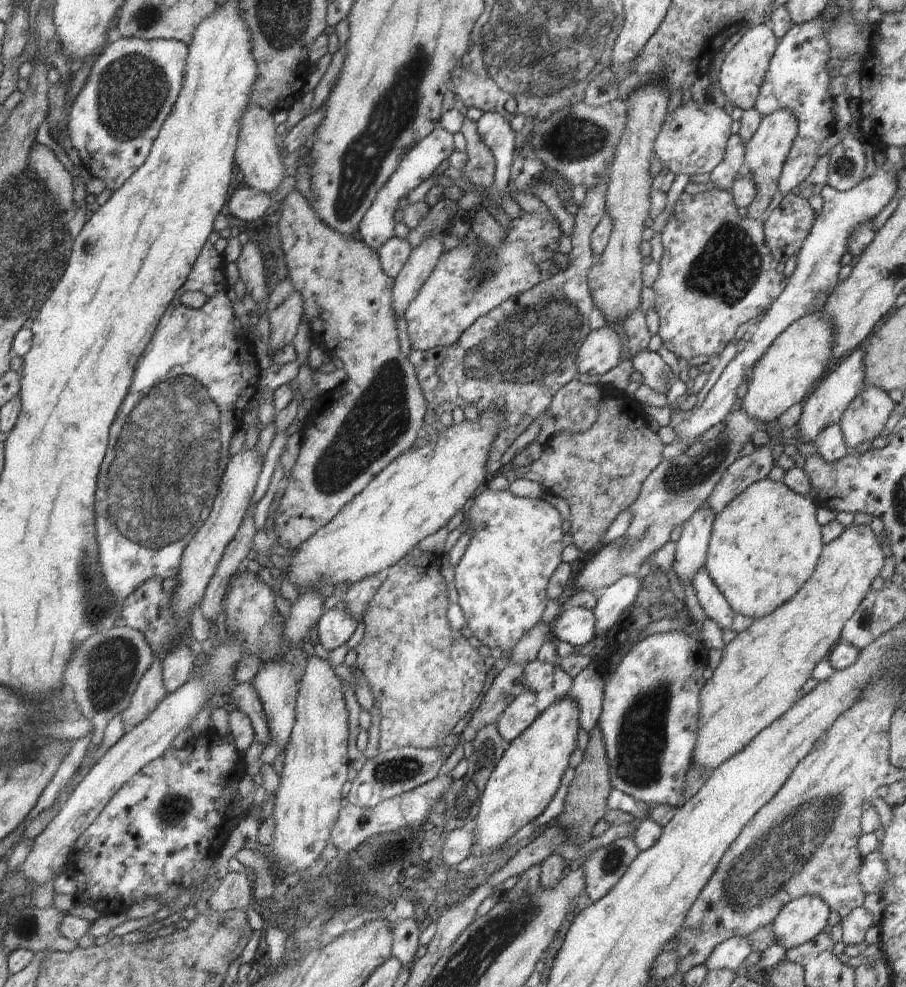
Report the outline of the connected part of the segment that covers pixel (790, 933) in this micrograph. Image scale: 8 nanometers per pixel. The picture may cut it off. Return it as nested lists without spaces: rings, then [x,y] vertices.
[[[806,895],[792,899],[771,924],[773,938],[786,950],[803,945],[823,932],[830,912],[820,897]]]

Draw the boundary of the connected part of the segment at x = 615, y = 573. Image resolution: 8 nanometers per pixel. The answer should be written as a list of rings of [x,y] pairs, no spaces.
[[[740,408],[724,422],[721,435],[712,439],[696,458],[686,455],[673,459],[663,458],[642,483],[636,500],[629,506],[631,521],[626,532],[610,545],[603,546],[584,564],[576,576],[576,591],[586,590],[598,597],[623,576],[638,575],[644,560],[670,541],[674,526],[688,521],[702,506],[722,473],[738,458],[738,452],[748,442],[749,436],[752,439],[752,434],[761,429],[762,424],[750,419]]]

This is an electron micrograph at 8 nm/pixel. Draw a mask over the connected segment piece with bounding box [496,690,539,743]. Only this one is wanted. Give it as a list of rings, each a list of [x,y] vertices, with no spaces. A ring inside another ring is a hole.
[[[525,690],[498,717],[497,729],[504,740],[511,743],[536,720],[539,715],[539,710],[535,705],[536,697],[536,693]]]

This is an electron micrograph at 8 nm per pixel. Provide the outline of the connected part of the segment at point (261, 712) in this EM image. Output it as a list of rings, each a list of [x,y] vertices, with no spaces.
[[[251,681],[244,683],[234,683],[229,689],[231,702],[234,702],[238,710],[247,714],[252,721],[255,730],[255,740],[260,740],[264,744],[270,745],[268,740],[268,727],[264,705],[254,690]]]

